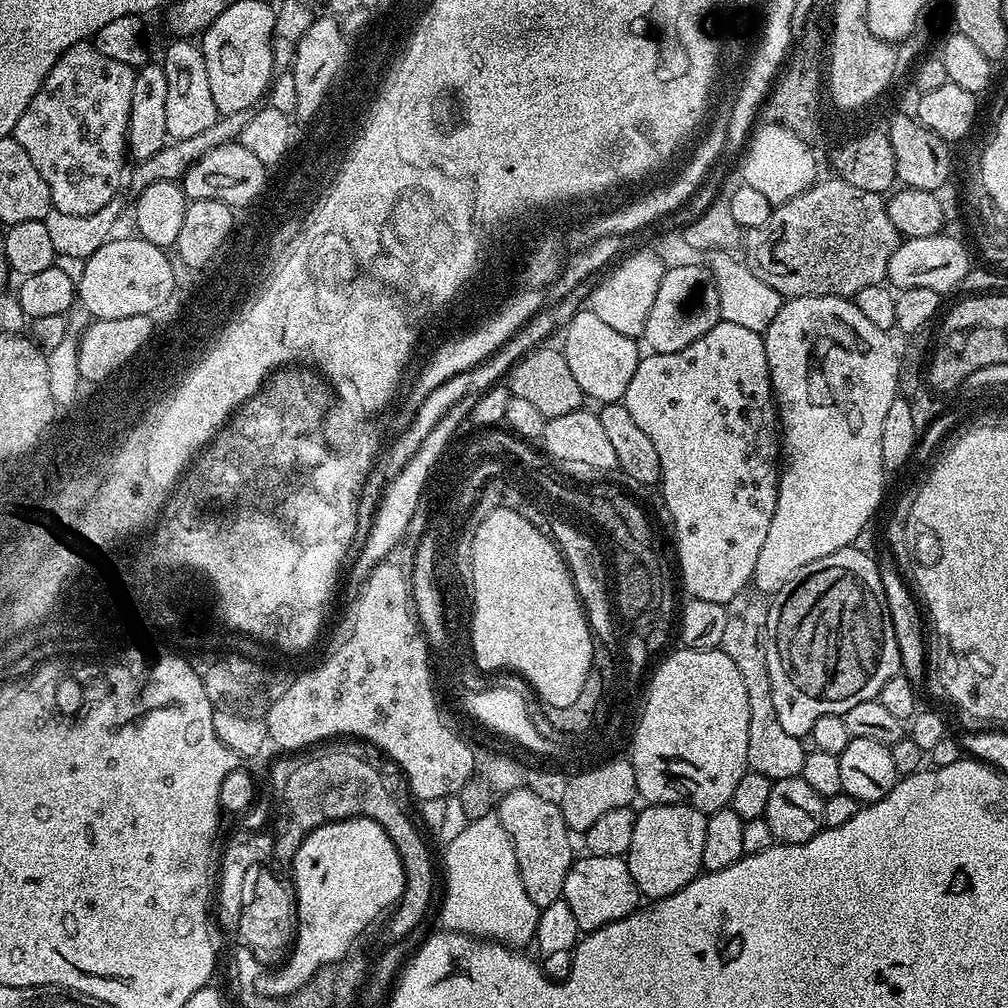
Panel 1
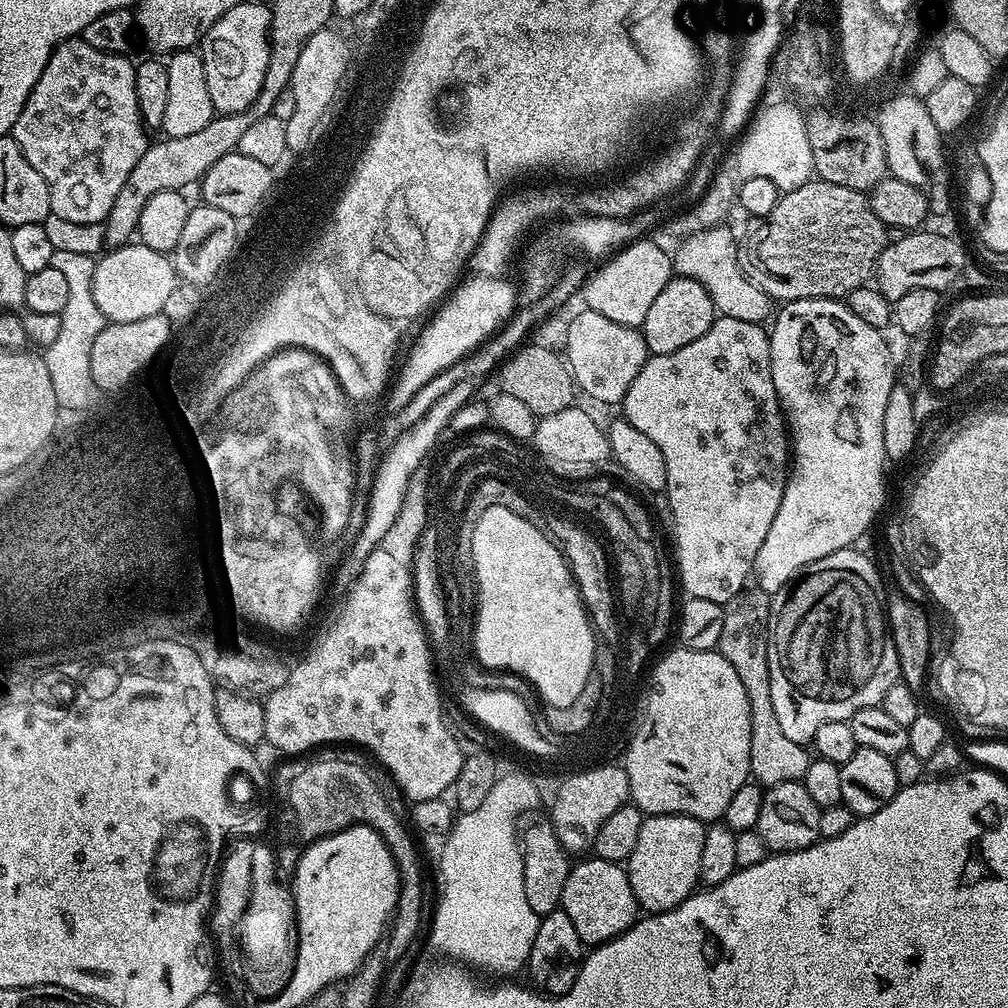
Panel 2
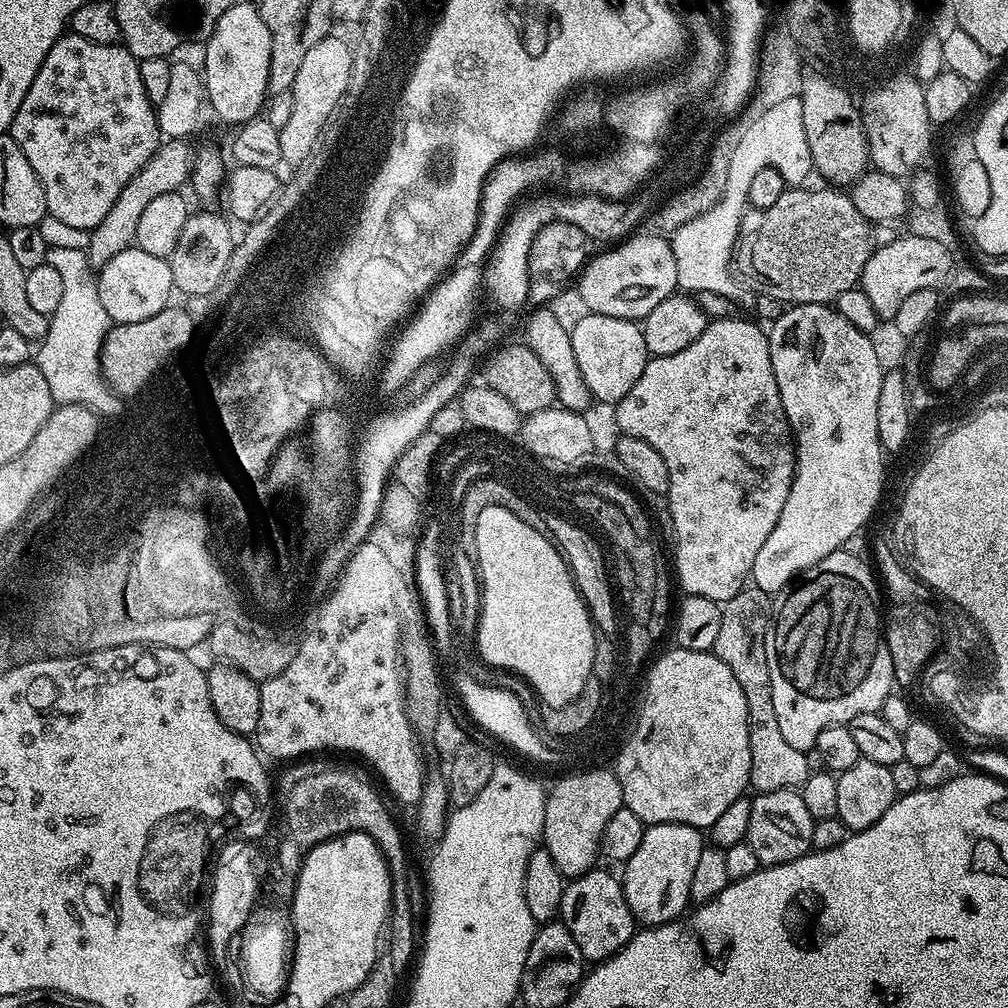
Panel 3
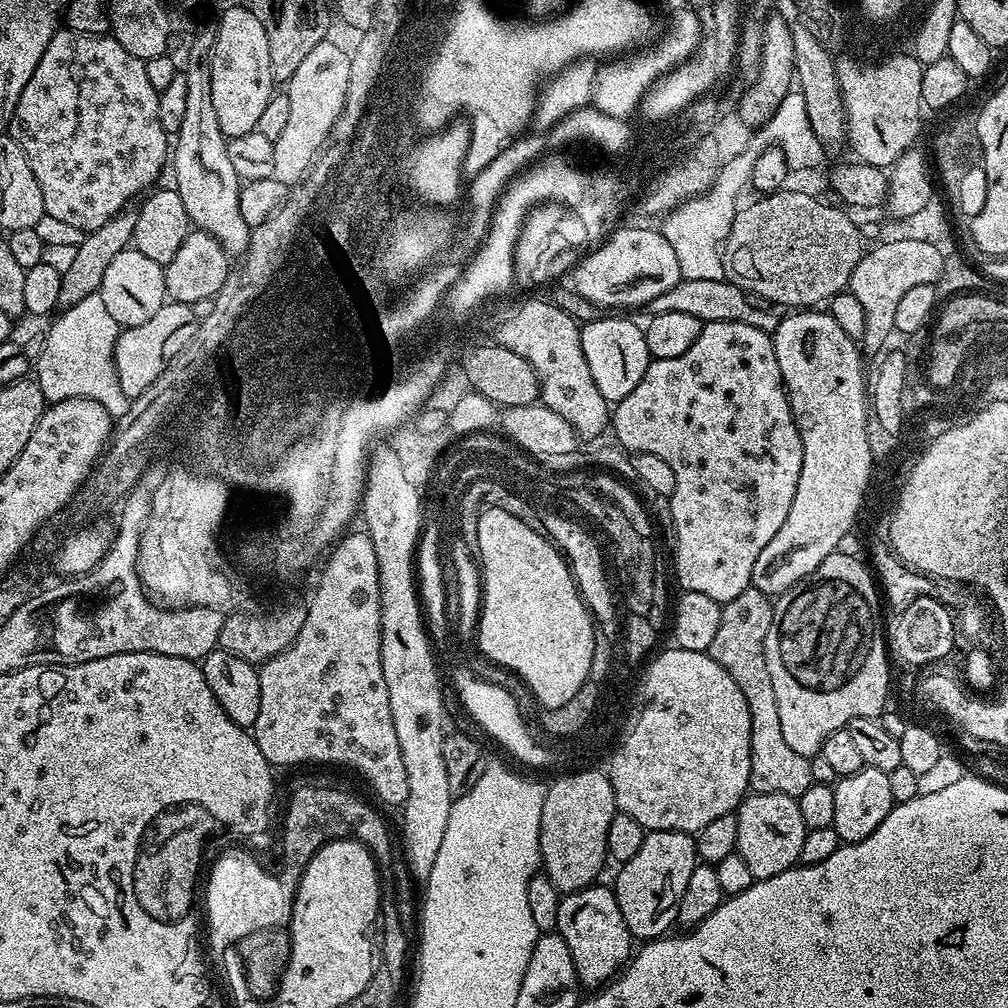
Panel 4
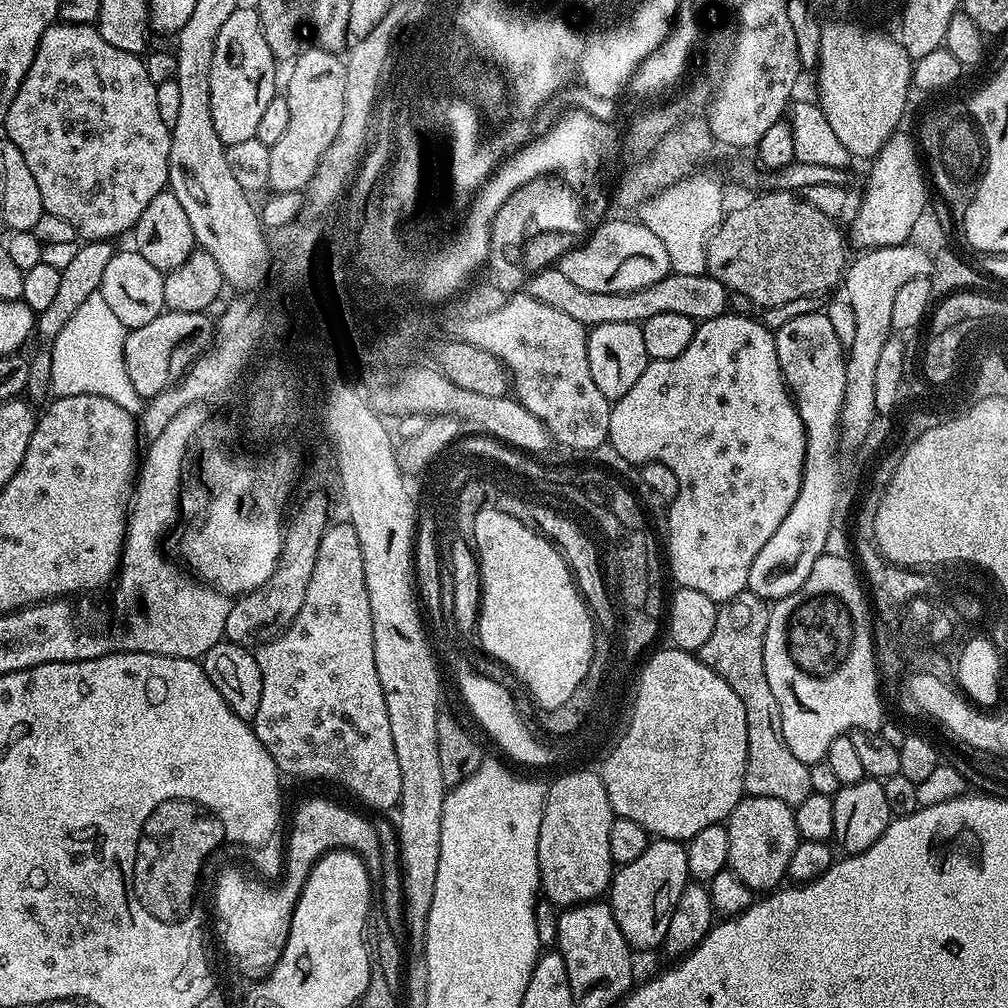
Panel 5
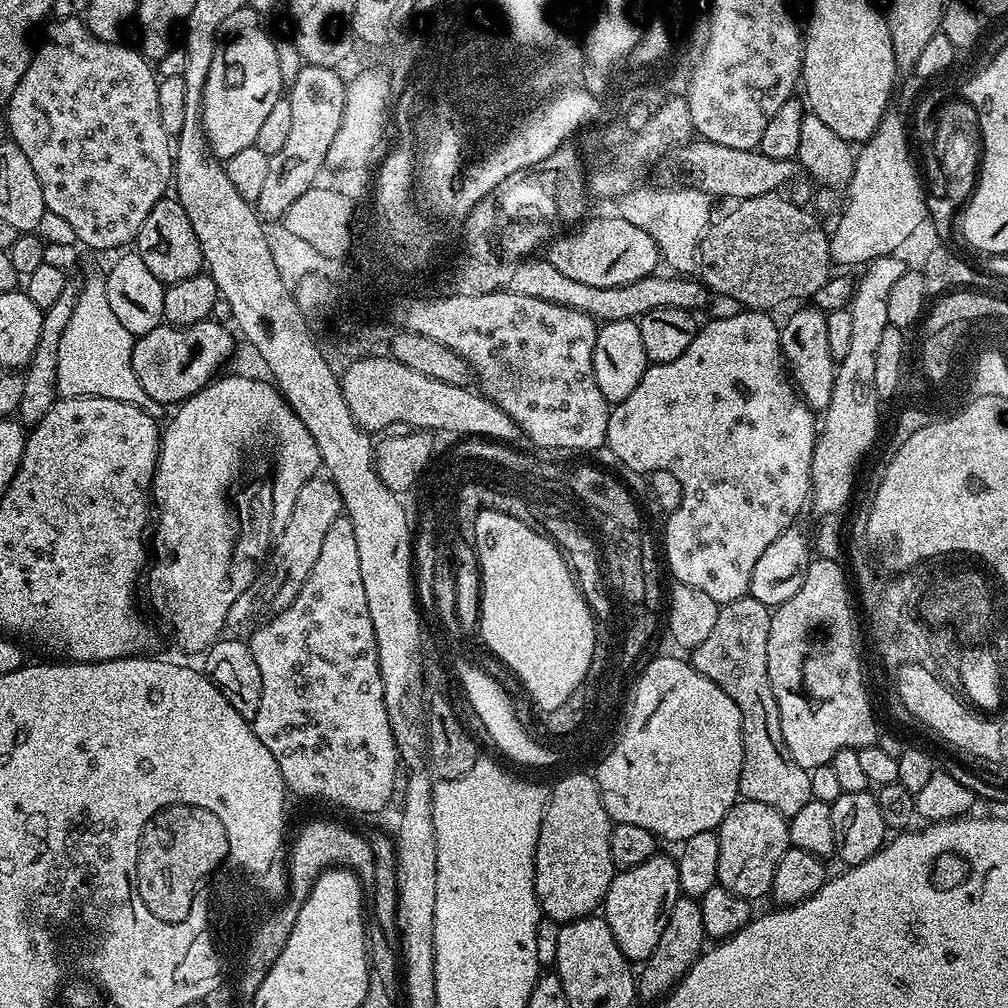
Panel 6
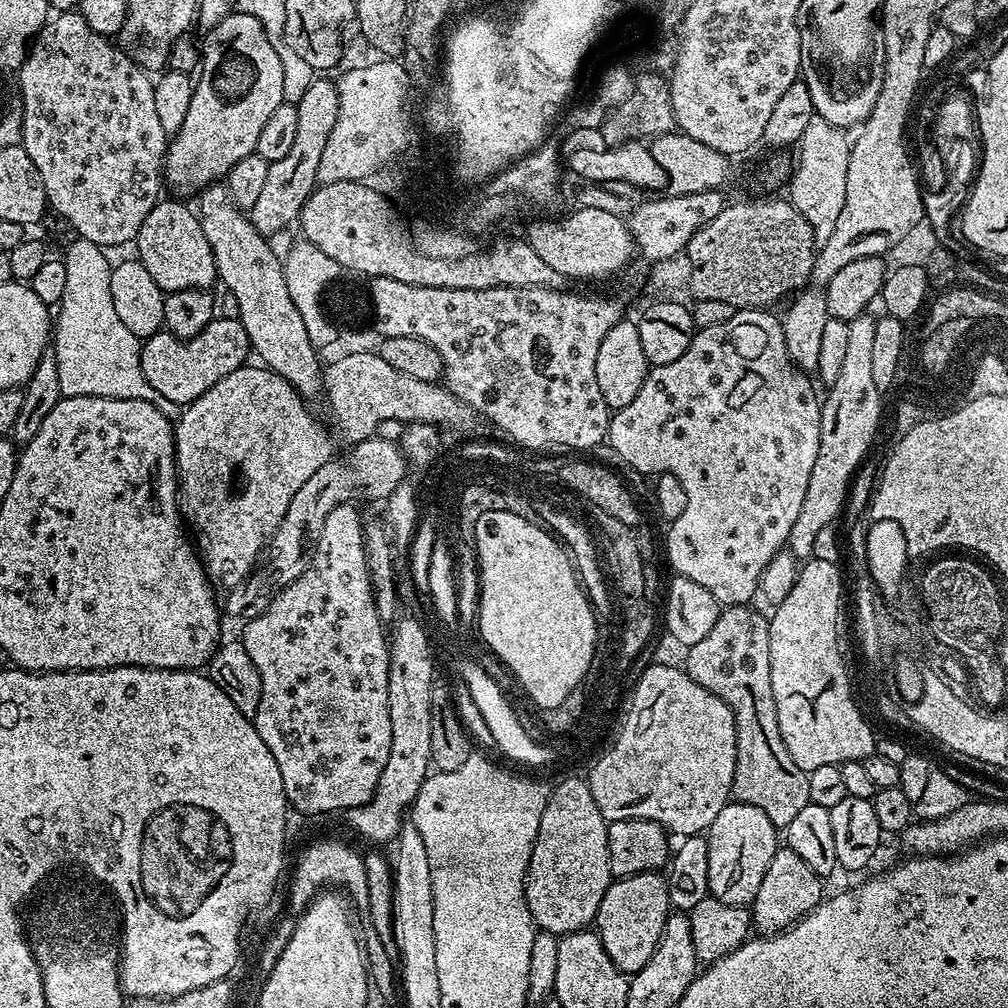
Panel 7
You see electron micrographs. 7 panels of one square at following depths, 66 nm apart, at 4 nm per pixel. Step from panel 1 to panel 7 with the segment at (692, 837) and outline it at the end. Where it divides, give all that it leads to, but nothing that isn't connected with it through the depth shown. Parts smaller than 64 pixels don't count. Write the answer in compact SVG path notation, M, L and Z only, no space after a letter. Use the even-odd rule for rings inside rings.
M659 871L613 879L606 894L602 894L602 906L598 906L594 931L602 938L602 944L618 970L634 974L650 962L650 954L654 954L662 938L671 908L668 882Z

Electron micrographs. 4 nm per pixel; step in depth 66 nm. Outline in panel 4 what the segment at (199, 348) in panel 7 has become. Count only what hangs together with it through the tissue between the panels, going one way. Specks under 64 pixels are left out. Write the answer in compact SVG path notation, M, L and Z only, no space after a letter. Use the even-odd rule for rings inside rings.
M166 302L142 326L130 326L123 329L114 346L114 366L118 374L118 386L132 402L141 395L166 369L179 346L177 333L186 323L192 322L192 306Z

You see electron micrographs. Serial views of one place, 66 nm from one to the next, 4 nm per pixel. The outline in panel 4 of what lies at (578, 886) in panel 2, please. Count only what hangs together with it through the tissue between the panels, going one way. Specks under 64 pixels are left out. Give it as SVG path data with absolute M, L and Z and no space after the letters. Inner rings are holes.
M604 882L561 895L556 931L566 946L570 946L570 958L574 958L574 970L584 990L603 988L623 969L634 952L634 938L626 922L622 922L622 910L618 910L616 893Z

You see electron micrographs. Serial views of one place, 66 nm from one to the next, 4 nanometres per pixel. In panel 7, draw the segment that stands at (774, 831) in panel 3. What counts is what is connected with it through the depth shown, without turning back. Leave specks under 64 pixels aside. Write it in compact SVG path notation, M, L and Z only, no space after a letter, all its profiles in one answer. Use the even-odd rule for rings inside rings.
M729 802L707 830L710 854L709 893L727 904L751 905L778 847L778 830L758 806Z

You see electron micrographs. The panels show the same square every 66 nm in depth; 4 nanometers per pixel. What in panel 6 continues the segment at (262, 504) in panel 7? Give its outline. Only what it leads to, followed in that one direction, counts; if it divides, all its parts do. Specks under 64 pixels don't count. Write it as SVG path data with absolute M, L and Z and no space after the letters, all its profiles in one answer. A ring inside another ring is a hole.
M229 374L229 376L221 375L219 378L213 379L202 390L198 390L189 400L183 401L175 409L176 412L172 416L172 421L162 428L160 437L160 457L156 463L156 474L154 483L150 493L151 499L160 507L160 521L155 521L154 532L156 528L156 557L151 557L150 567L146 572L146 580L148 576L148 600L152 603L154 611L160 615L160 620L166 627L172 631L172 636L176 639L176 644L184 652L197 652L203 654L221 639L222 633L225 631L228 623L228 615L230 614L230 606L234 606L234 602L238 598L238 594L242 594L242 590L246 590L256 580L257 569L251 563L238 562L234 555L234 549L237 547L237 540L232 535L232 516L228 516L228 508L224 508L224 488L228 488L228 476L232 476L232 472L236 472L236 460L240 460L240 452L244 452L244 448L248 448L248 444L260 444L260 440L264 440L264 436L268 436L268 440L276 440L276 444L284 444L284 460L280 460L280 484L276 484L276 524L280 524L280 532L286 530L286 526L290 522L290 514L294 514L294 502L298 502L298 493L302 490L302 486L306 486L306 482L310 482L321 471L322 465L320 455L318 454L318 446L314 442L314 438L310 434L310 430L306 430L306 426L298 418L298 414L292 409L291 404L284 399L280 389L276 387L271 379L255 380L254 378L246 378Z

